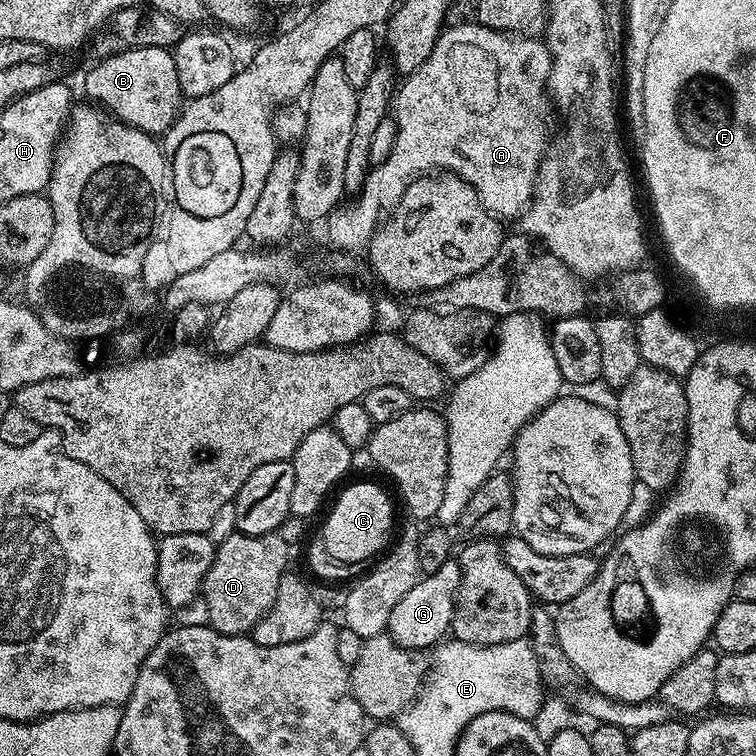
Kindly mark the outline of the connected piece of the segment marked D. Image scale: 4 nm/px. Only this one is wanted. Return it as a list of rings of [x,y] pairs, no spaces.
[[[232,530],[224,541],[216,544],[214,562],[204,579],[202,599],[206,602],[208,624],[227,636],[243,636],[251,633],[252,628],[274,606],[274,598],[278,594],[278,582],[284,573],[289,571],[288,552],[290,545],[282,542],[279,531],[261,536],[250,536]]]

